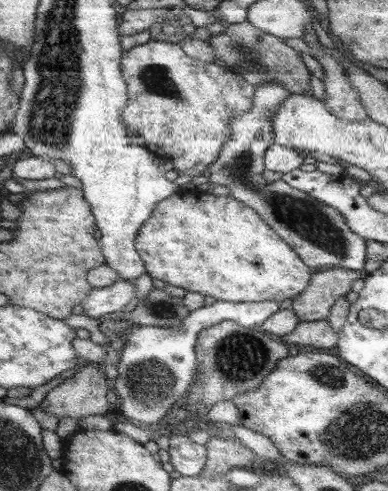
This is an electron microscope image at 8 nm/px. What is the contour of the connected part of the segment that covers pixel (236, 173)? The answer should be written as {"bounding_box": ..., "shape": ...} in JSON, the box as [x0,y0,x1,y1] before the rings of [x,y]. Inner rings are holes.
{"bounding_box":[208,83,370,279],"shape":[[[279,83],[256,87],[254,108],[232,120],[232,139],[222,148],[218,161],[208,168],[209,180],[225,186],[233,198],[253,207],[262,220],[294,248],[307,266],[321,271],[337,267],[356,270],[367,279],[370,275],[366,271],[367,242],[347,226],[345,216],[290,184],[271,182],[265,177],[266,152],[276,143],[276,114],[291,95],[292,92]]]}

